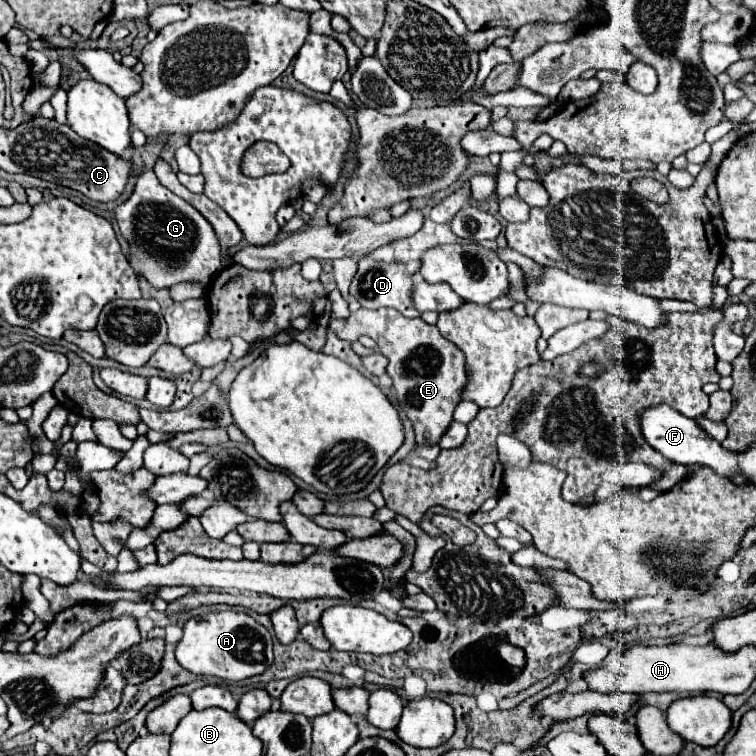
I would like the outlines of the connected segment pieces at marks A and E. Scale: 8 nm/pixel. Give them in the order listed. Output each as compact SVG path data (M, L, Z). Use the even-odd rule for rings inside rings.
M212 612L204 618L192 618L186 622L184 636L176 646L176 658L192 674L240 682L266 672L272 664L272 636L244 612Z
M360 308L358 312L350 314L346 328L336 332L336 336L348 341L370 336L378 344L380 352L388 358L386 372L394 382L392 386L396 390L396 398L406 410L408 418L414 422L416 442L424 446L438 444L452 422L454 408L462 400L462 390L468 380L462 350L446 340L436 326L426 324L422 318L404 318L394 308Z

